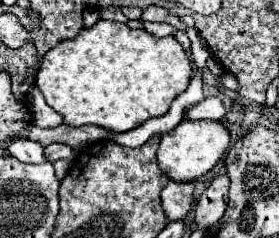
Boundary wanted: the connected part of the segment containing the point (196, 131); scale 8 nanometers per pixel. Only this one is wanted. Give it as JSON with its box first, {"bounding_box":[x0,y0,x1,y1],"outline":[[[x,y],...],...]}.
{"bounding_box":[157,119,229,181],"outline":[[[201,119],[201,121],[181,121],[173,131],[161,137],[157,149],[159,169],[173,181],[193,181],[215,167],[229,147],[229,131],[221,121]]]}

